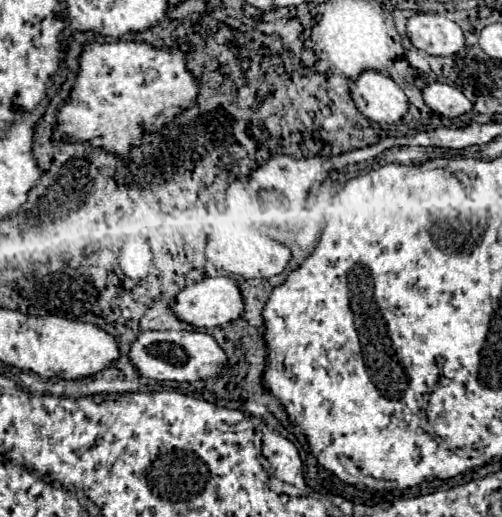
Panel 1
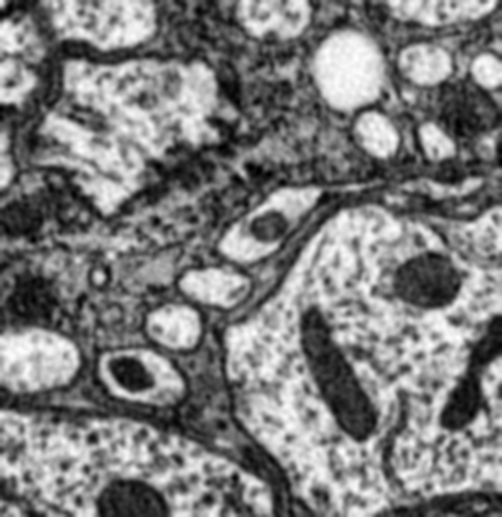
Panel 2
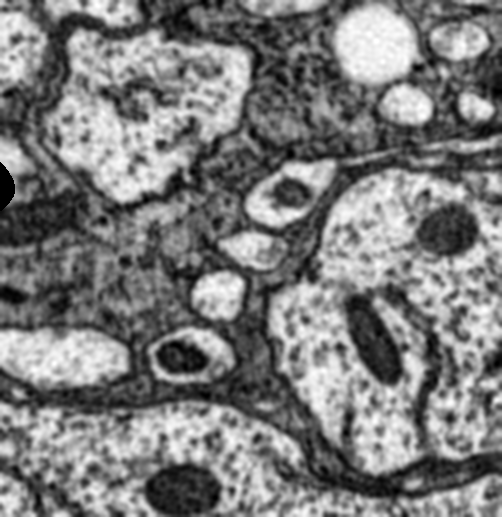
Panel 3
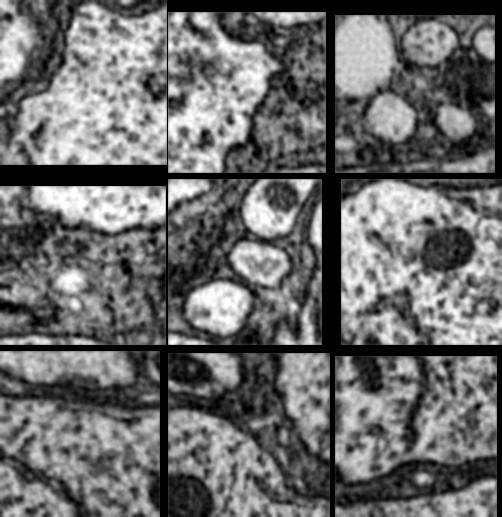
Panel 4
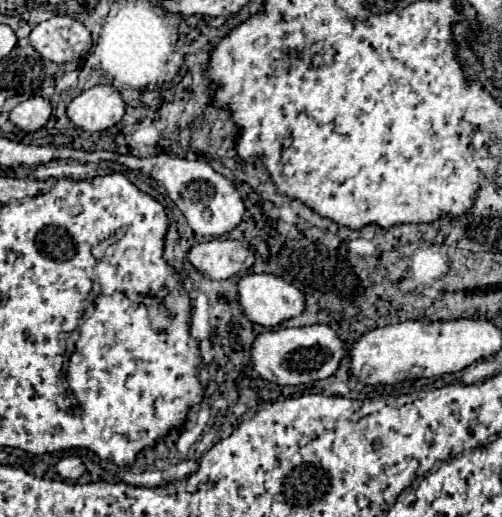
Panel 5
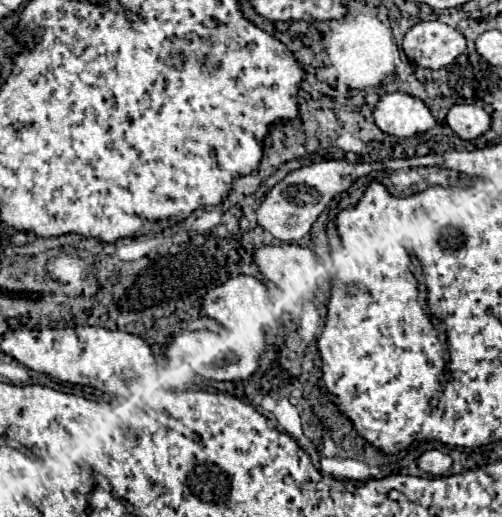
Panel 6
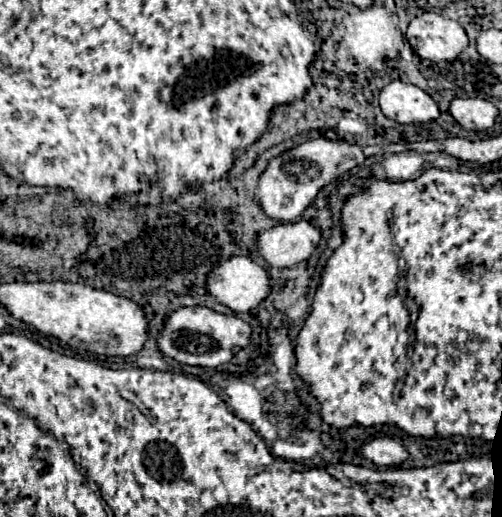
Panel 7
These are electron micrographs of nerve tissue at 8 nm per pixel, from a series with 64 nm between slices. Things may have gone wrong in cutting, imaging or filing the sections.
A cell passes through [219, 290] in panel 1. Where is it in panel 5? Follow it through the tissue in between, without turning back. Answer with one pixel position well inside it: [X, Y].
[267, 300]

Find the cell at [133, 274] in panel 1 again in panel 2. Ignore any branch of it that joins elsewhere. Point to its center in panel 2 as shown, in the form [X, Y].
[100, 278]

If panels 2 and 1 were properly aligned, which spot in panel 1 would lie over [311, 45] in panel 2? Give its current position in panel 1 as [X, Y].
[316, 8]

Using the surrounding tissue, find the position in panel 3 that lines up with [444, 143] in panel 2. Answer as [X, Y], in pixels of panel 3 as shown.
[480, 104]

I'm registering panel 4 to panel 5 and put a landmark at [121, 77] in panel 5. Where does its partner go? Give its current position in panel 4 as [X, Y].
[372, 87]

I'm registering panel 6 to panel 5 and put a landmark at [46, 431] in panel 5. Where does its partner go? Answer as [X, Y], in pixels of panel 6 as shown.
[462, 427]

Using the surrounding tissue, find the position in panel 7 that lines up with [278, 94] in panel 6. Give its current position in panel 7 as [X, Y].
[285, 58]

